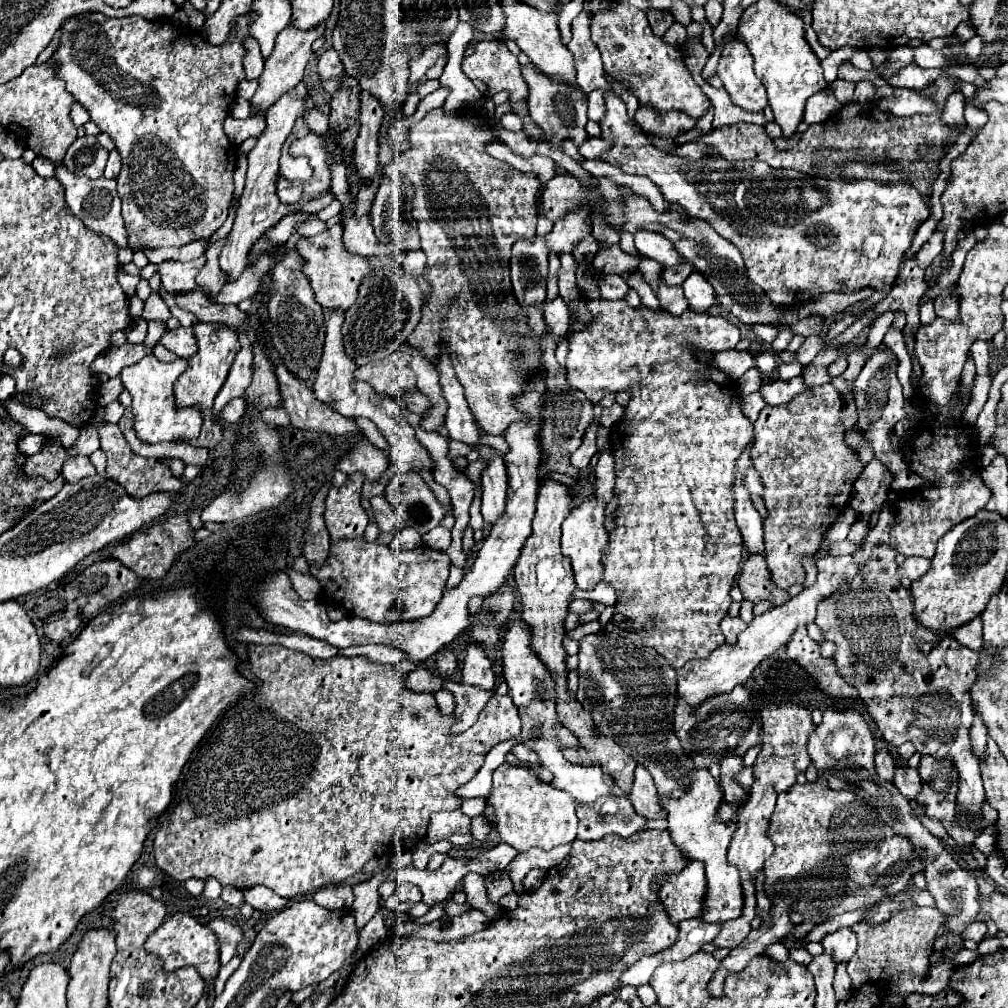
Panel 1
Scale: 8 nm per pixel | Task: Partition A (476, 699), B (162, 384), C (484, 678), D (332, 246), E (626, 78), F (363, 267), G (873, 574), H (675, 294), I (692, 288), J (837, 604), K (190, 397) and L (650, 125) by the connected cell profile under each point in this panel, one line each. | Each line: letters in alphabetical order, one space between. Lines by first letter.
A
B
C
D F
E
G J
H
I
K
L

